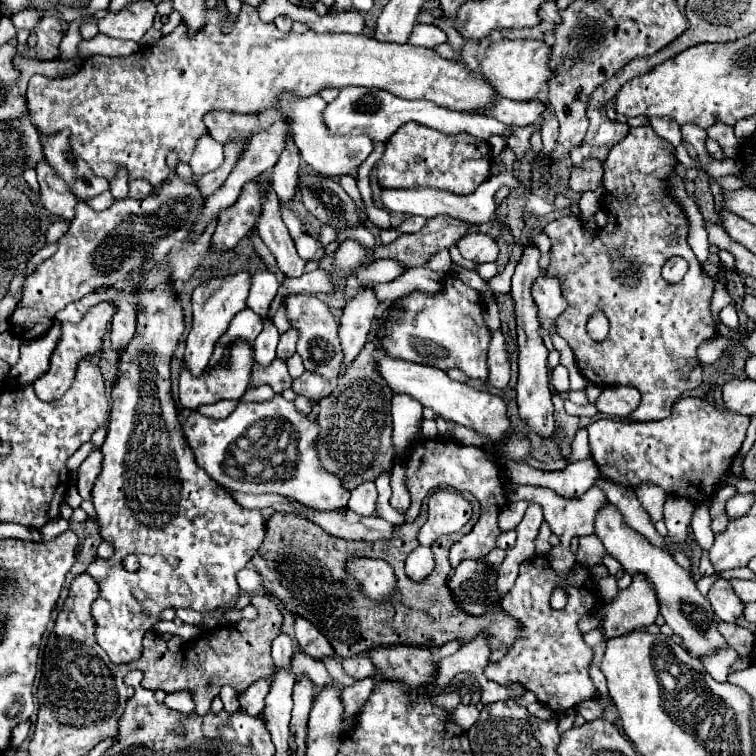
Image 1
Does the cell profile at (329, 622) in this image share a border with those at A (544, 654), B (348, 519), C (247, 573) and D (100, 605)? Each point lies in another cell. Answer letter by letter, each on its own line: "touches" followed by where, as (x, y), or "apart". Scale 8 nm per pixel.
A: touches (516, 640)
B: touches (343, 537)
C: touches (259, 572)
D: touches (260, 544)

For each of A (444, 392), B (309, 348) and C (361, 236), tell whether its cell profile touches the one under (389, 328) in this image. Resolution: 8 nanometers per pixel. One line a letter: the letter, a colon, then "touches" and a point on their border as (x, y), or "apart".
A: touches (414, 361)
B: apart
C: apart

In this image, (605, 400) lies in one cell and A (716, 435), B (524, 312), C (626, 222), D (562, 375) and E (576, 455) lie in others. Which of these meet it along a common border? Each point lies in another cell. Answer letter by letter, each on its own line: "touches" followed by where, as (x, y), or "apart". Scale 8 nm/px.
A: touches (613, 416)
B: apart
C: touches (630, 387)
D: apart
E: apart

